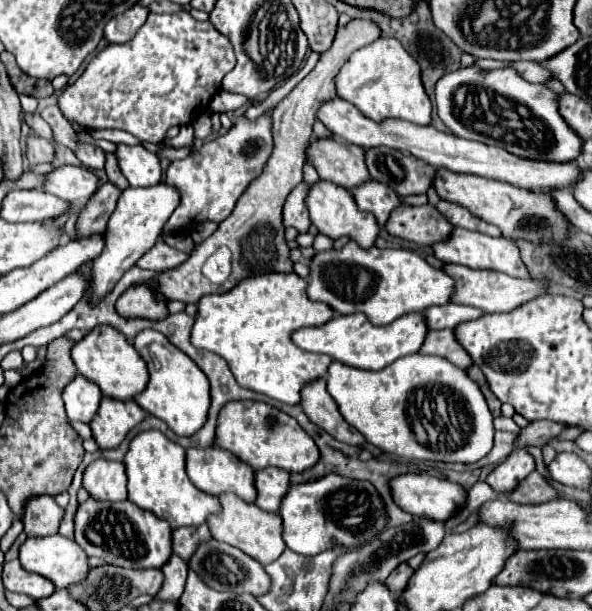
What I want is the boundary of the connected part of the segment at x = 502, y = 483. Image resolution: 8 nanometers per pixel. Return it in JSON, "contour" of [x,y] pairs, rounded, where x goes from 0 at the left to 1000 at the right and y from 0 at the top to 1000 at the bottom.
{"contour":[[[870,732],[863,745],[823,777],[819,787],[843,807],[863,807],[870,794],[880,784],[887,784],[900,768],[904,768],[904,751],[897,748],[897,741],[890,735]]]}

